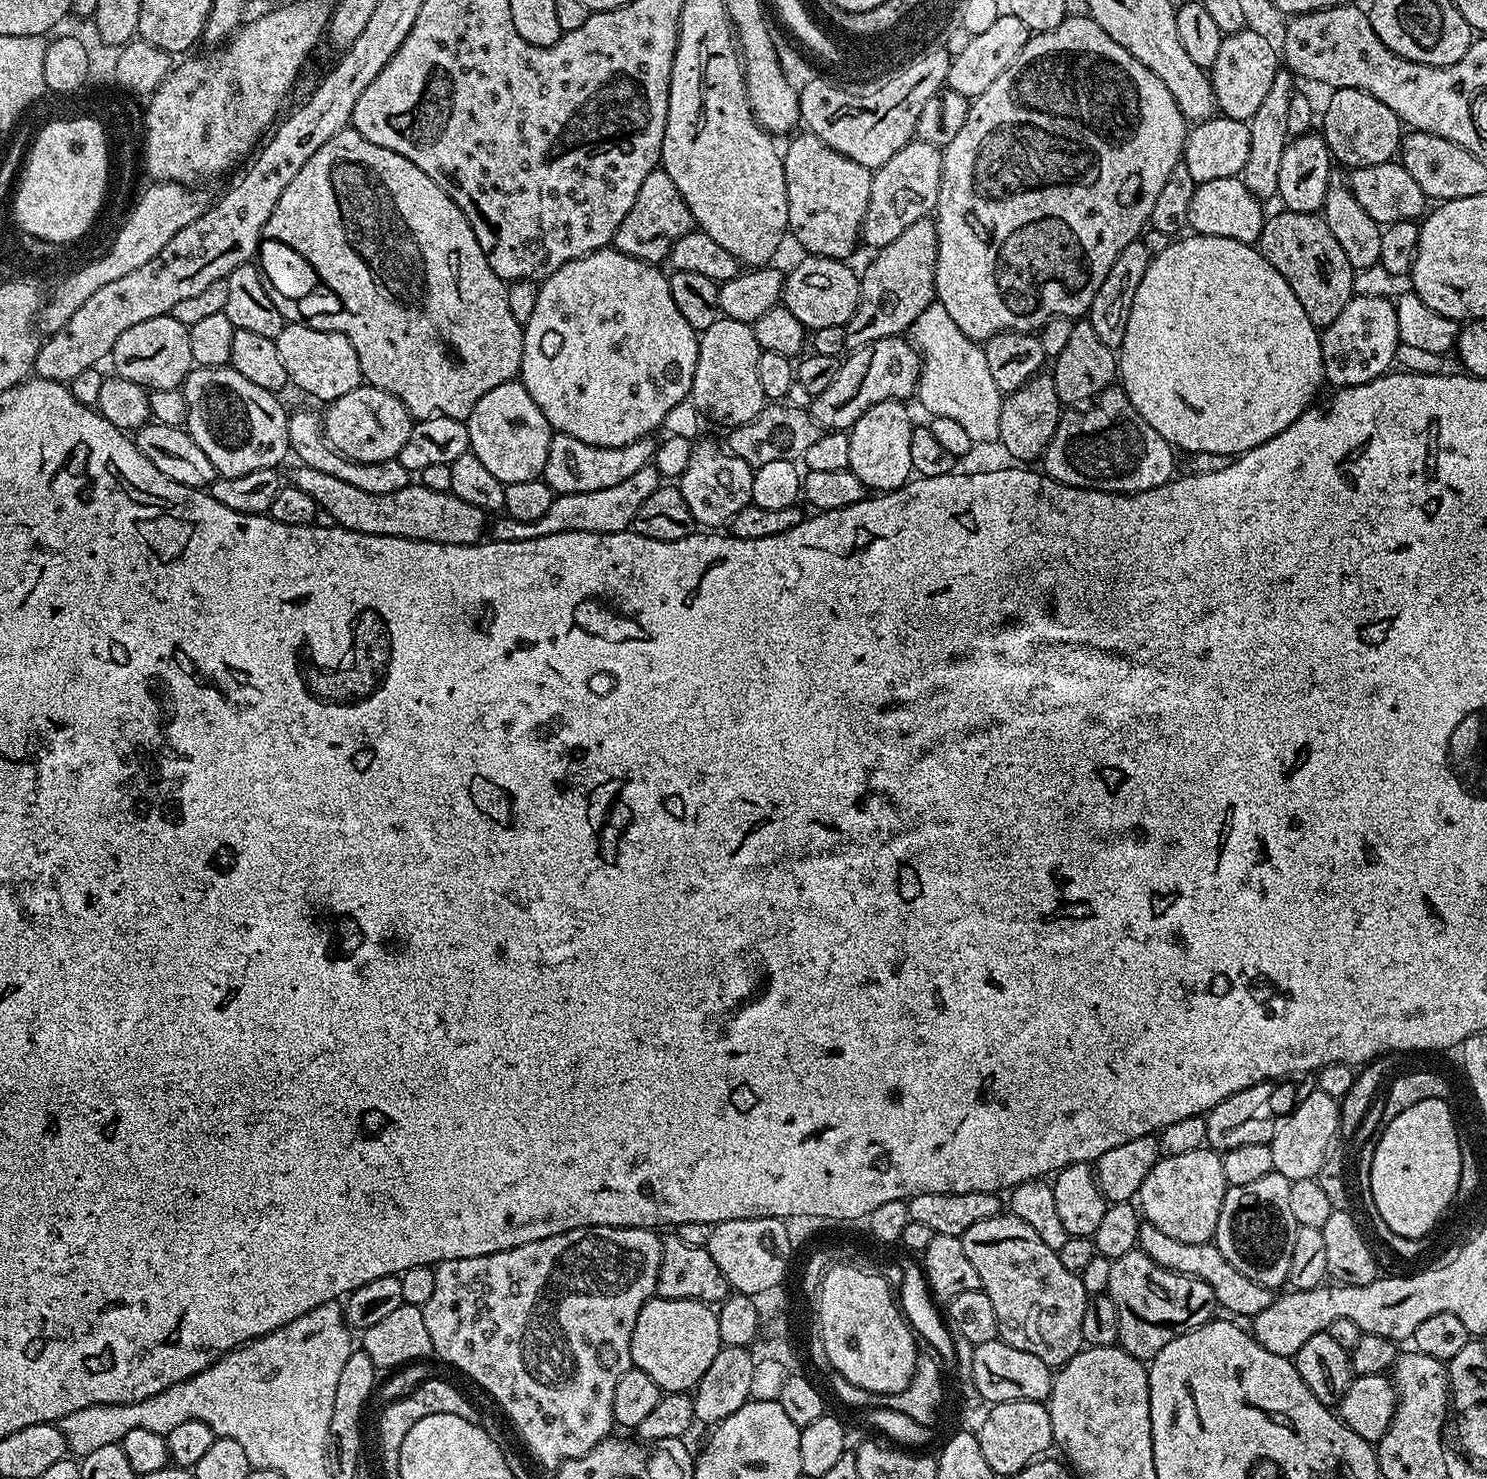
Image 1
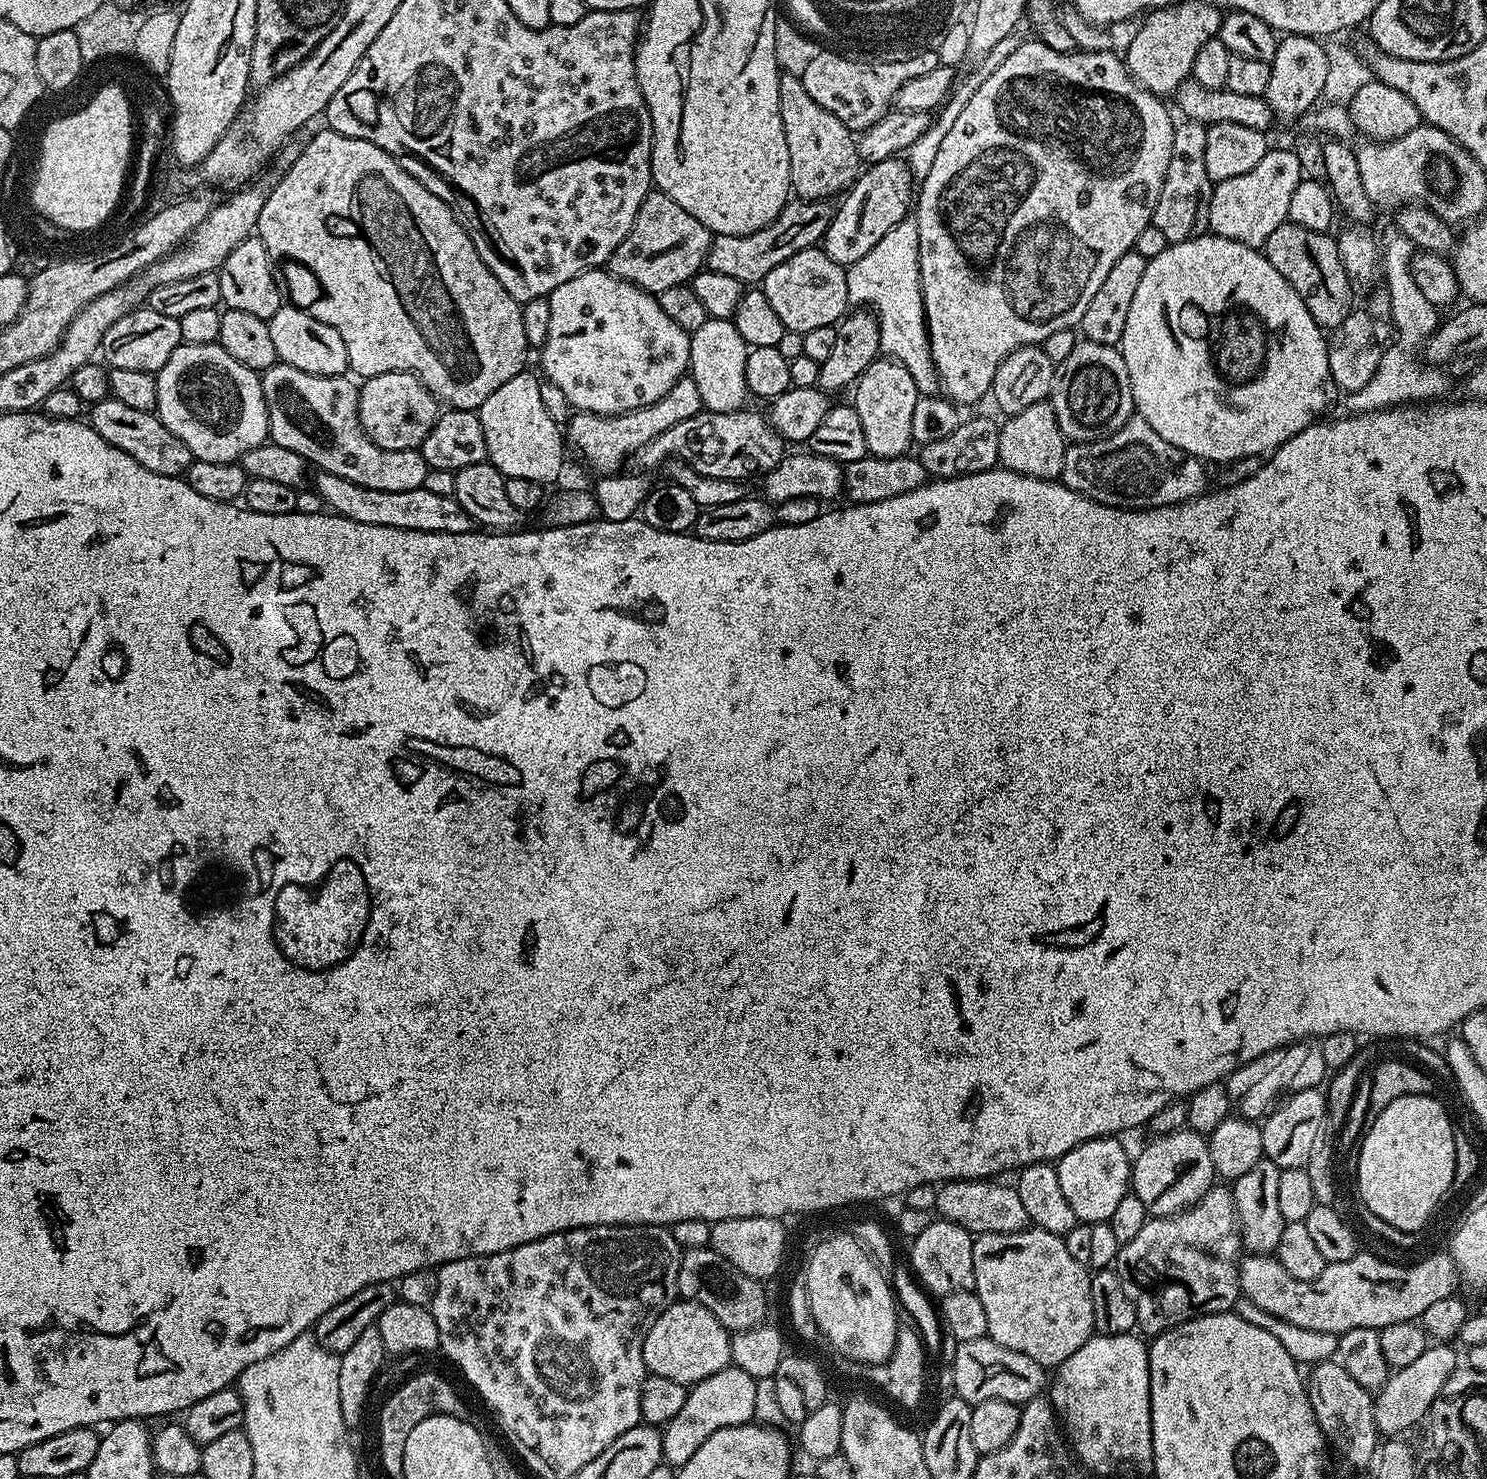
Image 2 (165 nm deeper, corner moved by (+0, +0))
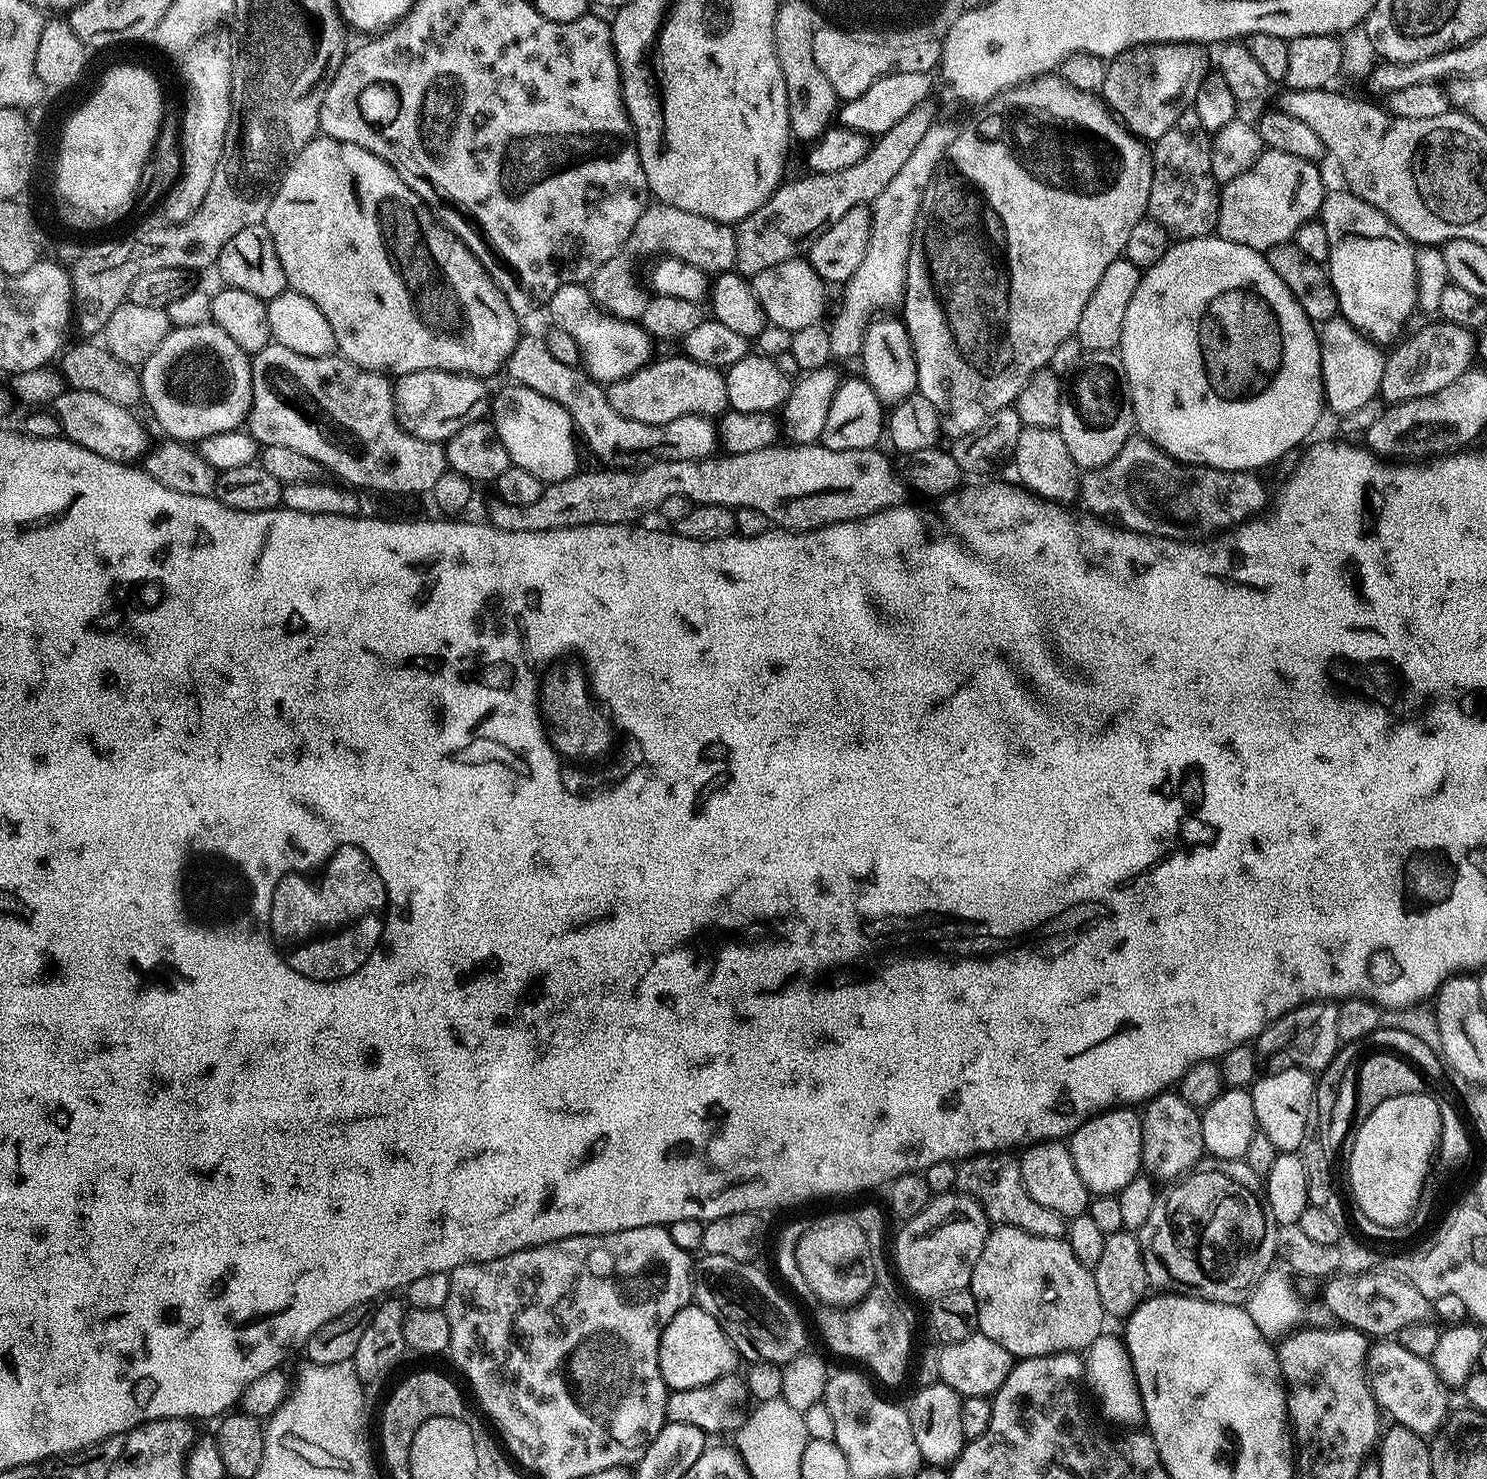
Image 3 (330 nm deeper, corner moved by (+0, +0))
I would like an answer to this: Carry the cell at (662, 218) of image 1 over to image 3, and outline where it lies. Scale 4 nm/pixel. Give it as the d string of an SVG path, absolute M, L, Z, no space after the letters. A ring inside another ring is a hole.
M649 203L622 250L618 250L606 266L601 266L590 281L593 299L621 320L639 321L642 310L646 310L649 293L636 285L636 259L639 256L681 260L709 274L719 274L729 271L735 263L736 233L729 225L702 218L702 214L690 214L690 210L678 210L678 206L669 204Z

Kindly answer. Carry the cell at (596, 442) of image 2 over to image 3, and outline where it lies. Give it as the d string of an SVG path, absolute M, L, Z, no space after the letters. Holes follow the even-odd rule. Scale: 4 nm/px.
M683 354L658 360L625 380L616 380L607 385L608 401L618 414L634 422L665 424L683 416L716 418L728 408L726 382L721 369L694 362Z

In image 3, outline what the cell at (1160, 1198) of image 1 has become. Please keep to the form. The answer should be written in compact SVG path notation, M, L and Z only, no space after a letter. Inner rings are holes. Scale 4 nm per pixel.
M1172 1090L1161 1092L1160 1095L1147 1101L1144 1110L1140 1125L1142 1142L1140 1163L1143 1171L1156 1182L1161 1182L1160 1180L1172 1182L1191 1173L1199 1165L1196 1163L1199 1162L1200 1156L1205 1155L1200 1112L1184 1104L1180 1096Z

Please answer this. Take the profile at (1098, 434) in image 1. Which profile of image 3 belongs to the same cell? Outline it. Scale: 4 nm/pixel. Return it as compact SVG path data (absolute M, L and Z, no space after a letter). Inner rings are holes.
M1128 439L1109 464L1083 473L1079 499L1084 500L1089 513L1111 518L1131 532L1188 540L1231 529L1253 519L1265 507L1264 484L1255 471L1227 472L1198 464L1185 466L1155 442L1136 439Z

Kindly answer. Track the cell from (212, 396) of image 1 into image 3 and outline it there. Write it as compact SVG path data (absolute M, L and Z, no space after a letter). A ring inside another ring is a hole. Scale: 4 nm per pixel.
M216 324L172 328L168 337L150 354L150 358L139 369L143 403L148 404L154 419L160 423L165 437L181 442L199 442L223 432L237 431L247 421L252 410L252 366L249 357Z

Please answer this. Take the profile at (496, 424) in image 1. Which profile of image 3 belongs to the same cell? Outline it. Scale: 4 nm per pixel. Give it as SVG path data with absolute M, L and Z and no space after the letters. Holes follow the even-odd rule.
M515 382L509 383L509 385L509 388L504 388L497 394L496 401L492 404L492 416L490 415L490 422L495 426L502 446L506 446L509 461L515 467L530 470L530 474L534 474L534 478L543 480L545 485L562 482L566 478L576 475L578 465L576 465L576 450L572 442L574 425L571 414L562 406L558 406L558 402L538 394L538 390Z

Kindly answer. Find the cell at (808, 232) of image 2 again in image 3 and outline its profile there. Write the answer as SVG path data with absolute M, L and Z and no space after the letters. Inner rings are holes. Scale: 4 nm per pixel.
M932 102L922 103L910 110L902 122L890 126L890 130L886 130L883 136L875 137L862 162L854 162L854 166L846 166L846 170L817 172L807 174L801 180L789 179L781 183L765 204L758 206L758 210L735 225L735 271L745 278L751 278L762 270L770 270L770 266L778 266L778 262L803 257L818 237L830 230L830 226L834 226L842 214L846 214L846 210L859 204L869 205L878 198L878 194L882 194L882 190L886 190L898 170L902 170L902 166L910 159L910 154L914 154L926 130L930 130L930 126L937 123L937 120Z

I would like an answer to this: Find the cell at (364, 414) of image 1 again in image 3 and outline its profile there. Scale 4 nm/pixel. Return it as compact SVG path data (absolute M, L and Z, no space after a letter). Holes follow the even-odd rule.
M408 372L395 381L392 389L396 422L401 430L414 438L435 444L446 442L473 415L471 412L476 403L484 396L484 384L485 381L477 376L459 376L456 372Z

